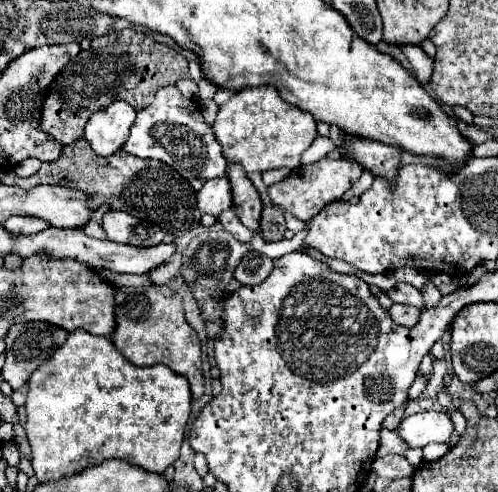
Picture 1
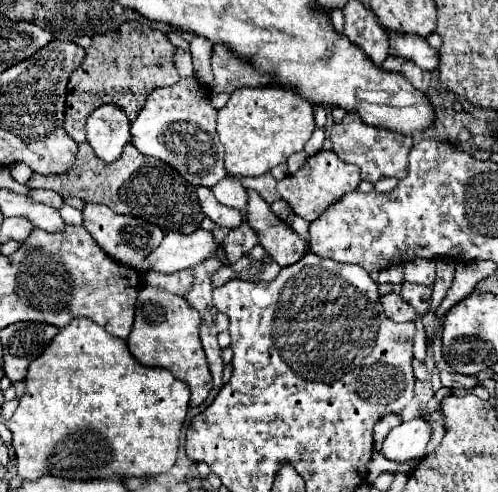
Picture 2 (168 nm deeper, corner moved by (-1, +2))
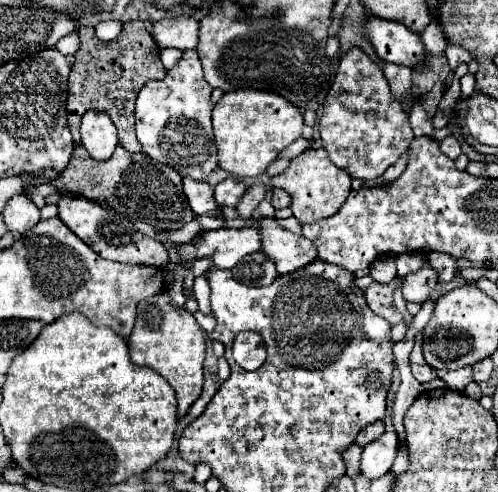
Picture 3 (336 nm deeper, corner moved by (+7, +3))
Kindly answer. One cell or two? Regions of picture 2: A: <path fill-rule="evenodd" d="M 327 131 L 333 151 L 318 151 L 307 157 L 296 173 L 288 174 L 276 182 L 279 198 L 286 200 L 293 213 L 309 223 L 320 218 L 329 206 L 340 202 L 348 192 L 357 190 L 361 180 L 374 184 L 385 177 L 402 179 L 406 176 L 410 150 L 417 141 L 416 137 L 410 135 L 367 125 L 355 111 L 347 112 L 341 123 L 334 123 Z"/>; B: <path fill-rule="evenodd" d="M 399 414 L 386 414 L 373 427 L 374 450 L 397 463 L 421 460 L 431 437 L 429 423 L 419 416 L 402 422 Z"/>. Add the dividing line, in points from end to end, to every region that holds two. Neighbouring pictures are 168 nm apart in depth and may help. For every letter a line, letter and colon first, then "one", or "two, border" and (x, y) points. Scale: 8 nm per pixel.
A: two, border (332, 152), (345, 162), (355, 164), (360, 169), (361, 179)
B: two, border (402, 422), (397, 424), (384, 437), (379, 452)

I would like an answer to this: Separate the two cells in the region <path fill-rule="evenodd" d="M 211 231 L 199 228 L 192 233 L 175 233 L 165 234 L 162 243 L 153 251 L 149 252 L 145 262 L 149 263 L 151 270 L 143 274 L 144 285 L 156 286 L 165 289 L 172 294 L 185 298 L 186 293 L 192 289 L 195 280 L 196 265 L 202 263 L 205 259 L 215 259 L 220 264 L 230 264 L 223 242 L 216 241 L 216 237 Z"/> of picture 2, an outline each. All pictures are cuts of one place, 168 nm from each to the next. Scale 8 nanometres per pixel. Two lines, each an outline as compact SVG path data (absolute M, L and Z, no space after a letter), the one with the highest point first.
M202 228L187 234L169 232L162 243L149 252L145 262L151 270L168 274L196 268L205 259L213 258L222 266L230 264L223 242L216 241L210 232Z
M195 268L169 274L150 270L149 273L143 274L144 285L160 287L183 298L192 289L194 280Z

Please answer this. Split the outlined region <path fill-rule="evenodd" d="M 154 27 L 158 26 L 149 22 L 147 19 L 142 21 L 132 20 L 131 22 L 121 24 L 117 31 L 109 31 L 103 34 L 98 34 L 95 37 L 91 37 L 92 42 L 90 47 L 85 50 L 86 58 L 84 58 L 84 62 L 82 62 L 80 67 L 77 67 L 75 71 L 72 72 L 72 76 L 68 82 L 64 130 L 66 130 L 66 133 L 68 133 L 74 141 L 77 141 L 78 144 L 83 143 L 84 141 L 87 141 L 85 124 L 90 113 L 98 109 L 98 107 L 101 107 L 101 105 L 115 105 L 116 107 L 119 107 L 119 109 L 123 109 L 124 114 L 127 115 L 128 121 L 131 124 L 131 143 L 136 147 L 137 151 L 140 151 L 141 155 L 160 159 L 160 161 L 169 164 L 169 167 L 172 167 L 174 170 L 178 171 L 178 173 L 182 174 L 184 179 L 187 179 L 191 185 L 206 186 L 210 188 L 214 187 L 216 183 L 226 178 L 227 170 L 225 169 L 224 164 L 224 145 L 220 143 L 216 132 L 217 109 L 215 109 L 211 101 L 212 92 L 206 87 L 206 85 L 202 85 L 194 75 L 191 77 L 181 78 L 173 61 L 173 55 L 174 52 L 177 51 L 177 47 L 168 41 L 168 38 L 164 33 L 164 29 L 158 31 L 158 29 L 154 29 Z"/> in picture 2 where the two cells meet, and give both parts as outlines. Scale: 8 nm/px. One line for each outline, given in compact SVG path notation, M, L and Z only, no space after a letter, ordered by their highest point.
M147 19L142 21L132 20L121 24L117 31L109 31L91 37L91 45L85 50L86 58L84 58L84 62L80 64L80 67L72 72L67 88L64 130L78 144L87 141L86 121L90 113L101 105L115 105L119 109L123 109L131 124L136 121L140 110L144 108L148 95L154 89L160 86L172 86L181 79L173 61L173 55L177 51L177 47L168 41L164 29L158 31L154 27L158 26Z
M194 75L181 78L172 86L154 89L136 121L131 123L131 143L141 155L169 164L191 185L210 188L227 174L224 145L216 132L217 109L212 104L211 93Z

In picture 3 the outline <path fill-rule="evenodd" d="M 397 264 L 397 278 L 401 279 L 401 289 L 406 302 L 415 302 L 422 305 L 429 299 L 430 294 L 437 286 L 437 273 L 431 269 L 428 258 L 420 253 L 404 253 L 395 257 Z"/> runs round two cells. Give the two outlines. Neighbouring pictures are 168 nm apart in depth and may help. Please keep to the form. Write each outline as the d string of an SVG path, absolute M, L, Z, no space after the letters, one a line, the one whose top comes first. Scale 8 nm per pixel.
M404 253L395 257L397 264L397 278L404 279L408 274L416 273L418 270L429 266L428 258L420 253Z
M430 265L425 266L424 269L401 279L400 285L406 302L422 305L437 286L437 273L431 269Z

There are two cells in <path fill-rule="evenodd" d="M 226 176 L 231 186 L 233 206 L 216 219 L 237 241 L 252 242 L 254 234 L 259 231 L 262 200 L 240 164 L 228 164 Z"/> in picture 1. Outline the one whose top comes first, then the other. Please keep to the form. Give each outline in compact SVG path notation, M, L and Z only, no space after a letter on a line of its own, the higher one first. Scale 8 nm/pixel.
M228 164L226 176L231 186L233 210L245 227L258 233L263 204L257 189L240 164Z
M233 208L219 214L216 219L223 224L224 231L228 231L237 241L241 241L241 243L252 242L255 233L241 223Z

